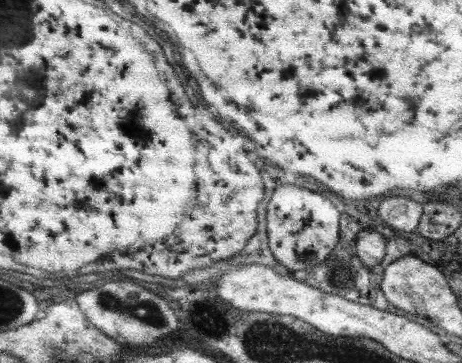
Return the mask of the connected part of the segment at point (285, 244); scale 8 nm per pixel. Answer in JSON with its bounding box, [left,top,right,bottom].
[267,185,341,271]

